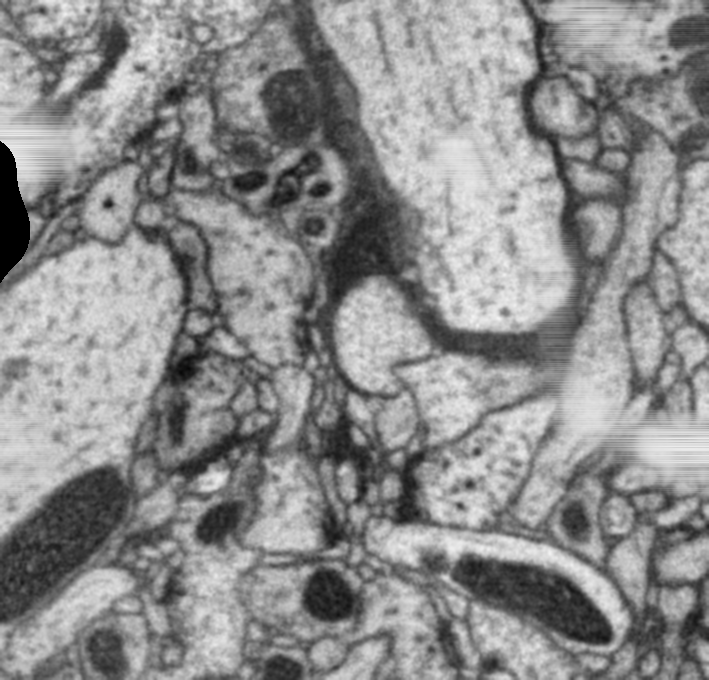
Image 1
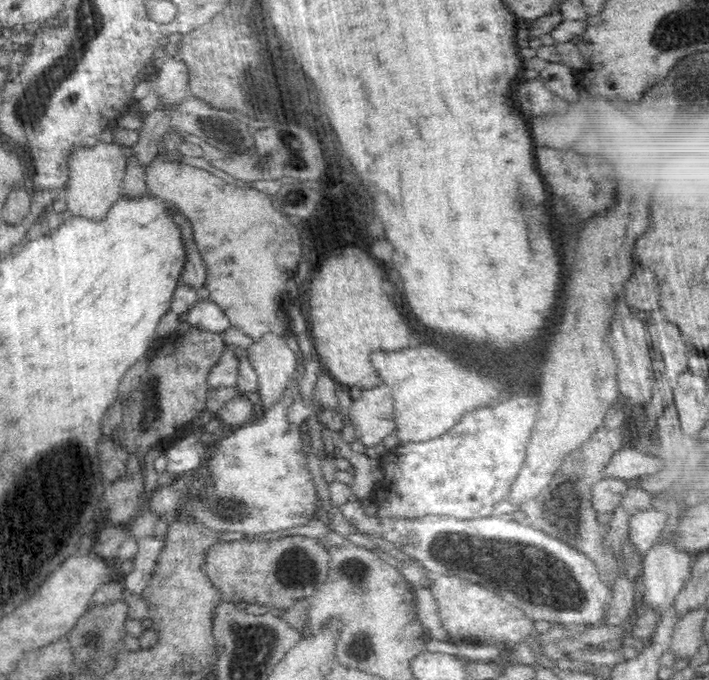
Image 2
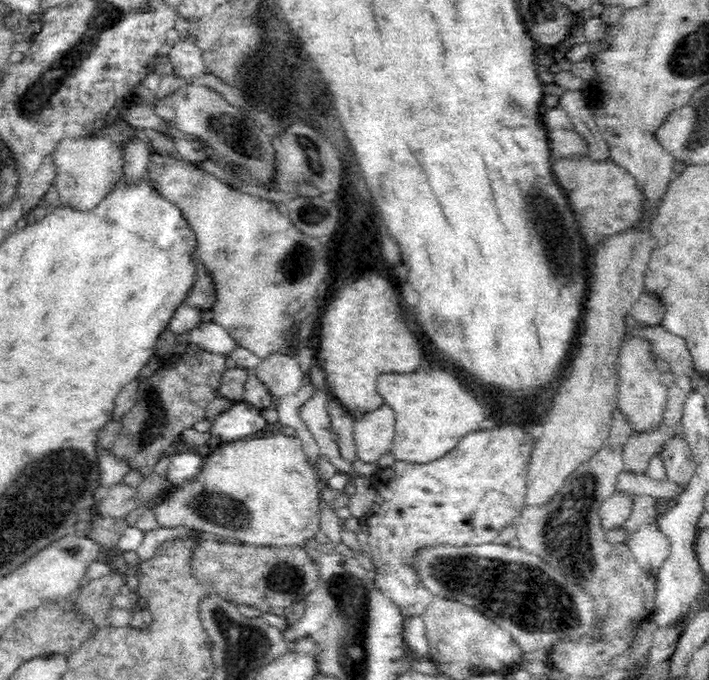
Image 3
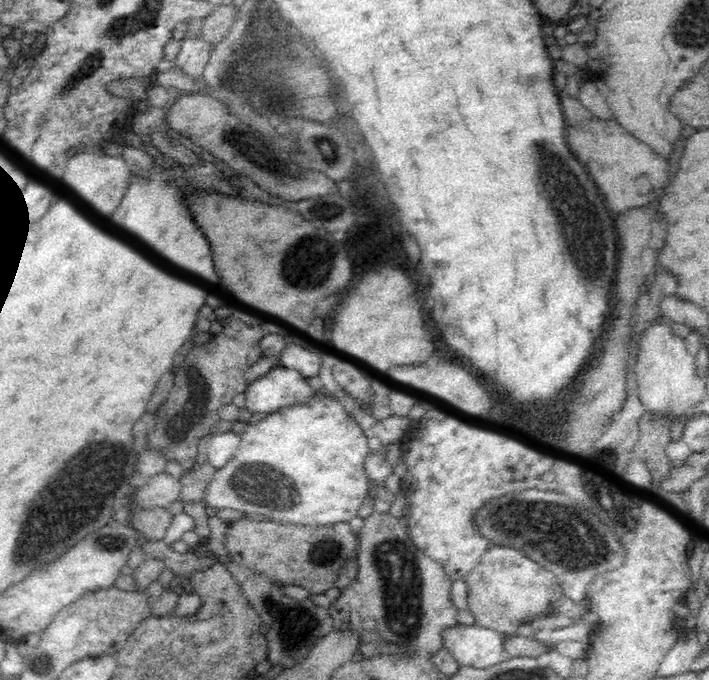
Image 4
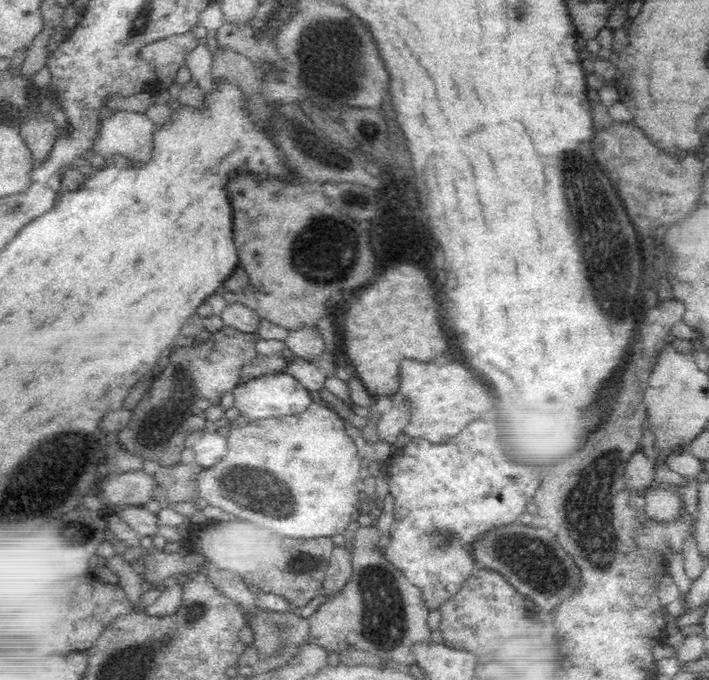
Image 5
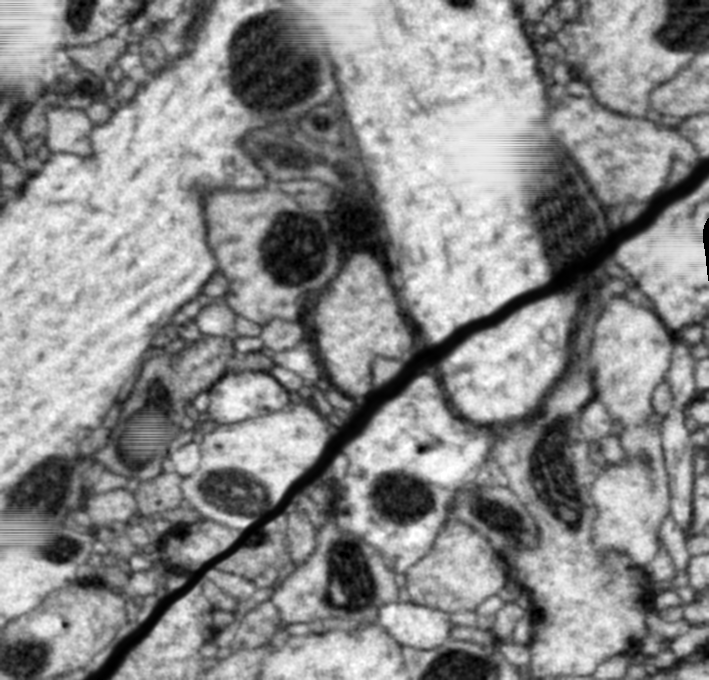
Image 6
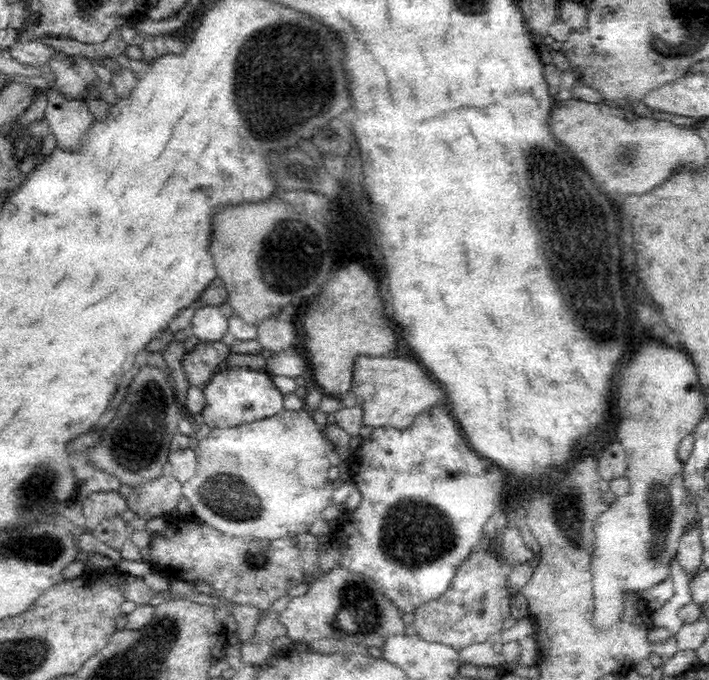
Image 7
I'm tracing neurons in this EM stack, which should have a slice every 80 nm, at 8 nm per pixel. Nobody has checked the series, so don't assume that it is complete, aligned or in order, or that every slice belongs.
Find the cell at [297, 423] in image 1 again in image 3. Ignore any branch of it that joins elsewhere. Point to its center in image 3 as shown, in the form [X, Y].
[281, 374]

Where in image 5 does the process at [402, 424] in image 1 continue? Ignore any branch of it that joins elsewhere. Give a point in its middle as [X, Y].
[390, 425]

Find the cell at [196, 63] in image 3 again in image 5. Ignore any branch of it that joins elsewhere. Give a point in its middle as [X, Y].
[240, 6]

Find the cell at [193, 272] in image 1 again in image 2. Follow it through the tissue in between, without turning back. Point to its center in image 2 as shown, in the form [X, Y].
[195, 274]

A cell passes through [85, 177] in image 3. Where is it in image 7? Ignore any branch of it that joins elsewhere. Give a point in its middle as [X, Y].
[68, 118]

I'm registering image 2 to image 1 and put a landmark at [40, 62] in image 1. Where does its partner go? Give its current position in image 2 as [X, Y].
[12, 48]

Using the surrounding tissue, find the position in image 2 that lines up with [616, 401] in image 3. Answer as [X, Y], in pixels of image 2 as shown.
[609, 383]

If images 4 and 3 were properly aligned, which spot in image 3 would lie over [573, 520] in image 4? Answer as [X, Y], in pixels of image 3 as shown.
[531, 577]

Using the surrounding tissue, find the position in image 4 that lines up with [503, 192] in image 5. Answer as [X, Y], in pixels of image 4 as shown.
[474, 184]

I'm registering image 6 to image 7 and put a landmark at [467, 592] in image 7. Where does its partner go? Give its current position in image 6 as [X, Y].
[454, 551]

